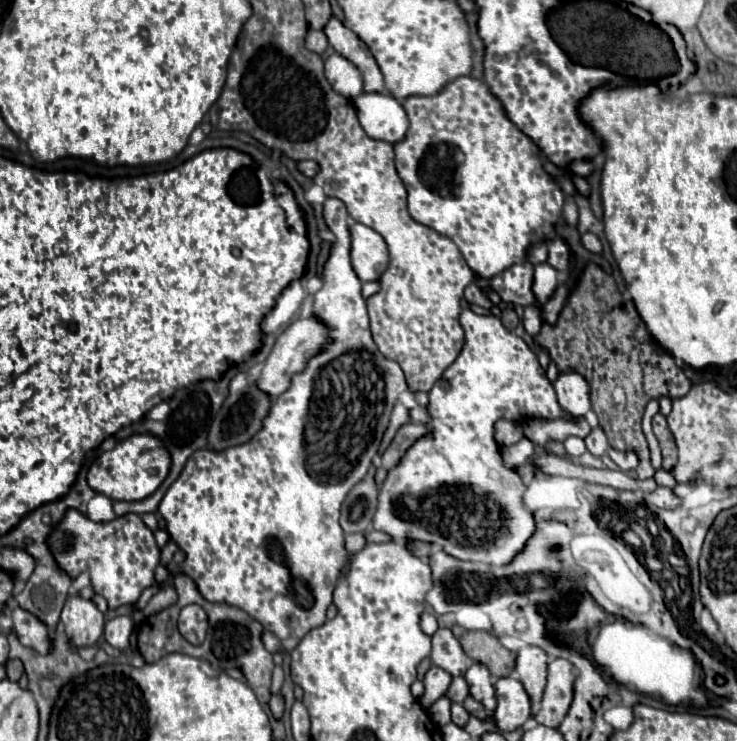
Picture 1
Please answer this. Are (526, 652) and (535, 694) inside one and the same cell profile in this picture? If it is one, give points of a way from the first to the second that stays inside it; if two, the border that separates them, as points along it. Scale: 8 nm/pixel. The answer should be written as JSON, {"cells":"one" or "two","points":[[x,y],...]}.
{"cells":"one","points":[[534,673]]}

